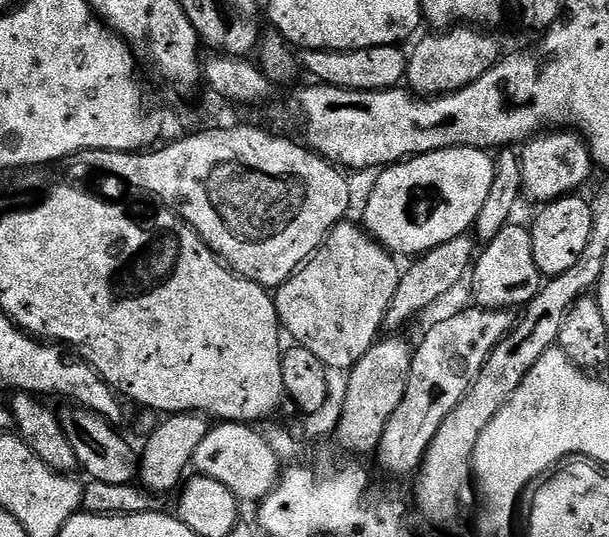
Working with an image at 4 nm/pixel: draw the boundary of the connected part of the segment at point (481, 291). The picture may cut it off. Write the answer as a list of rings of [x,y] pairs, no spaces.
[[[512,223],[499,232],[497,239],[486,242],[473,262],[469,285],[470,281],[474,304],[480,309],[515,311],[529,304],[541,288],[541,274],[533,259],[530,228],[526,224]]]

